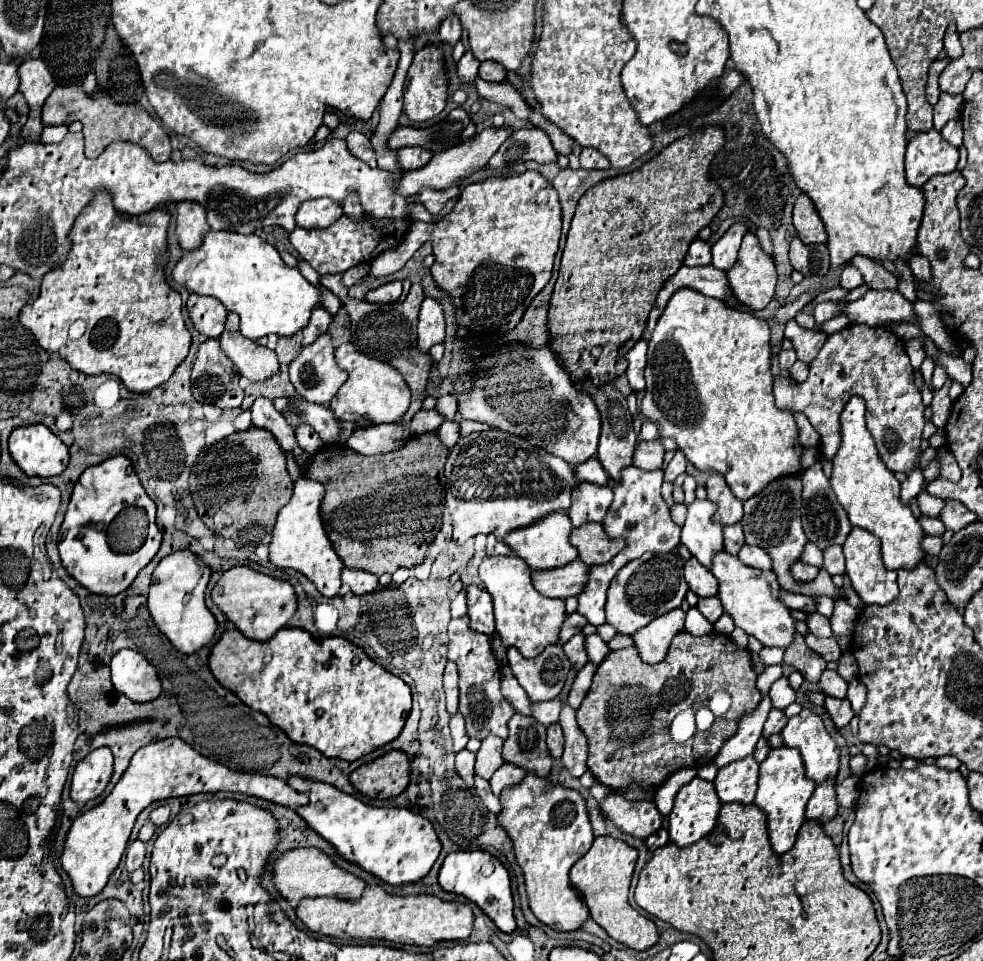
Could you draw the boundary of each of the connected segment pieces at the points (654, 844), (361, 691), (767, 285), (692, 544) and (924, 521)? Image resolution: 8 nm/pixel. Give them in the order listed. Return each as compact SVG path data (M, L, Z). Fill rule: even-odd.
M659 828L657 834L651 834L651 836L647 836L647 840L645 840L645 844L647 844L649 850L655 850L655 848L659 848L659 846L665 846L667 842L669 842L669 834L667 834L665 828Z
M283 628L269 642L257 642L245 638L239 630L229 630L213 646L209 668L225 688L233 690L249 708L263 712L293 742L313 746L327 758L351 762L391 742L403 730L411 710L409 686L341 636L317 638L301 628Z
M747 232L739 250L739 258L731 270L727 270L727 280L737 300L751 310L761 310L769 304L775 294L775 264L763 252L757 236Z
M695 500L687 504L687 518L681 528L681 542L689 552L703 564L711 566L711 556L717 550L723 550L723 534L719 524L711 522L715 504L709 500Z
M921 518L921 526L925 530L925 534L931 534L931 536L943 536L945 534L945 526L939 518Z

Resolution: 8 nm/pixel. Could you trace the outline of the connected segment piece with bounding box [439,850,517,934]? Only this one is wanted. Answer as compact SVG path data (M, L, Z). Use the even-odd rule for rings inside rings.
M451 852L441 866L439 872L439 884L445 892L455 892L465 896L467 900L475 902L493 922L501 932L511 934L517 926L515 926L515 918L513 918L513 894L511 894L511 882L509 882L509 874L503 868L503 864L487 854L487 852ZM491 870L491 872L485 872Z

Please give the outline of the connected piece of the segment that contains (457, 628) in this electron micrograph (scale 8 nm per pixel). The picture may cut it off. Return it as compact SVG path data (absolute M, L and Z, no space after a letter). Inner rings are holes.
M457 618L449 624L449 652L447 658L457 664L459 670L459 712L465 716L469 738L483 740L489 734L507 738L507 720L513 716L513 706L499 692L499 664L491 652L491 642L487 634L469 628L469 618Z

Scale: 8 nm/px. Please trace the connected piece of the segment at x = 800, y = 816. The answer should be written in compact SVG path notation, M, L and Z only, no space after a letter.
M771 748L767 758L761 762L759 768L759 790L755 796L755 804L767 814L767 828L769 828L769 840L777 854L787 852L795 838L797 830L805 820L805 804L815 788L815 782L811 782L805 776L803 770L803 758L795 748Z

